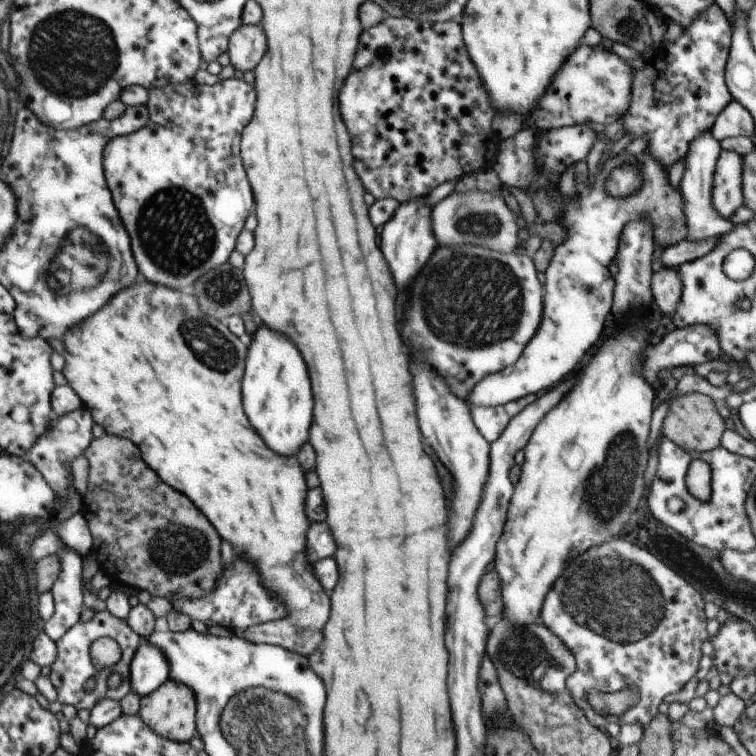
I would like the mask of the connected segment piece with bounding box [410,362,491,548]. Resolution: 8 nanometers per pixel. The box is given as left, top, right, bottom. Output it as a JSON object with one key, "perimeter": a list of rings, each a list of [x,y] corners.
{"perimeter":[[[412,362],[410,370],[414,376],[416,412],[422,436],[424,440],[428,440],[440,462],[450,470],[450,474],[456,480],[448,512],[448,544],[450,548],[456,548],[460,542],[464,542],[464,538],[470,534],[470,528],[473,527],[473,520],[489,475],[491,443],[476,428],[470,406],[449,389],[444,377],[438,376],[436,371],[430,370],[430,366],[426,364],[418,366]]]}

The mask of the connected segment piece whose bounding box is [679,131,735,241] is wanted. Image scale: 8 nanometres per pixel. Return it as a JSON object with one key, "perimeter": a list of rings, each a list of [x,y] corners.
{"perimeter":[[[708,131],[700,133],[694,138],[685,156],[686,172],[684,172],[684,178],[682,178],[679,188],[682,188],[682,196],[686,200],[686,222],[688,222],[686,226],[690,230],[690,237],[694,235],[695,239],[693,241],[707,239],[708,237],[721,237],[728,234],[735,227],[735,224],[730,219],[725,219],[718,215],[711,203],[713,174],[721,150],[722,147],[720,147],[719,140],[714,138],[711,131]]]}

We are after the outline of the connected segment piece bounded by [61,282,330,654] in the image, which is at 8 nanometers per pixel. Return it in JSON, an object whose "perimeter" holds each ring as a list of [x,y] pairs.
{"perimeter":[[[138,282],[136,286],[122,290],[120,294],[116,294],[116,298],[110,298],[110,302],[94,316],[90,316],[88,320],[84,320],[82,324],[78,324],[74,330],[69,330],[70,334],[66,334],[65,342],[65,366],[62,369],[68,385],[70,385],[78,396],[82,399],[84,406],[92,411],[93,418],[97,421],[105,432],[119,437],[124,436],[128,440],[138,446],[141,450],[141,457],[144,462],[158,476],[177,491],[185,494],[196,506],[198,510],[202,510],[202,514],[212,522],[212,526],[216,526],[216,530],[220,532],[220,536],[224,540],[228,540],[240,556],[246,558],[246,554],[250,556],[252,564],[258,566],[260,578],[262,578],[262,586],[266,586],[266,590],[270,594],[274,594],[286,608],[284,618],[268,621],[259,625],[249,626],[242,636],[250,642],[260,644],[266,643],[269,645],[278,645],[286,650],[298,654],[312,654],[320,642],[322,642],[322,628],[328,622],[330,616],[330,598],[324,592],[324,588],[320,586],[320,582],[316,580],[308,558],[306,558],[306,532],[310,528],[310,522],[306,518],[304,512],[304,502],[306,502],[306,478],[304,478],[304,470],[298,464],[296,456],[290,458],[282,458],[280,454],[274,454],[264,442],[262,438],[256,434],[256,430],[250,426],[244,410],[242,410],[242,374],[245,371],[245,358],[247,355],[248,344],[242,344],[240,338],[236,338],[222,322],[204,316],[198,308],[198,302],[194,296],[186,296],[178,290],[170,290],[164,286],[156,286],[148,284],[148,282]]]}

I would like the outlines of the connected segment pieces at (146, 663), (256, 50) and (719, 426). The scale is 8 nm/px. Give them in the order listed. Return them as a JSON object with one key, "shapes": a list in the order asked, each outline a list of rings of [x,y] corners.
{"shapes":[[[[146,640],[141,641],[130,663],[131,690],[141,698],[158,690],[170,674],[166,654]]],[[[240,25],[230,35],[227,52],[235,70],[243,73],[253,71],[266,54],[266,36],[262,26]]],[[[688,393],[684,396],[670,396],[666,401],[670,403],[670,409],[664,419],[661,432],[663,436],[682,447],[682,450],[690,453],[704,453],[721,446],[721,436],[726,430],[725,418],[720,415],[712,401],[712,397],[702,393]]]]}

